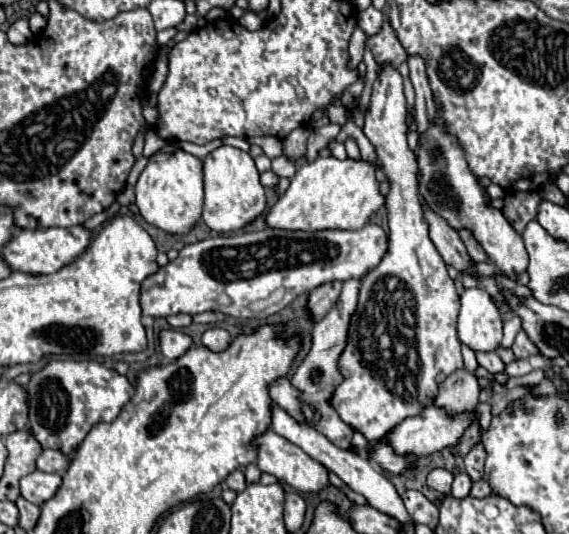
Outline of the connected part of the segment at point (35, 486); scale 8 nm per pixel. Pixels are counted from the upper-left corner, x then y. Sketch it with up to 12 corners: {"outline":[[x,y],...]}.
{"outline":[[34,471],[20,479],[20,493],[42,505],[54,497],[62,477]]}

